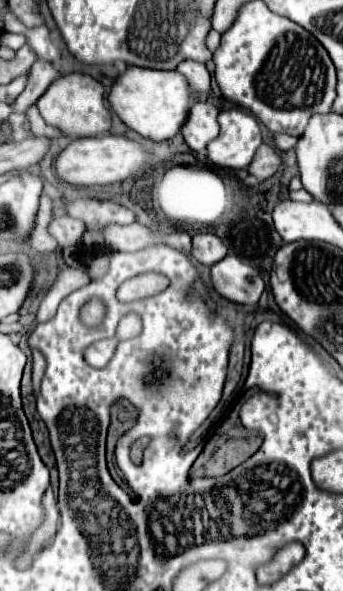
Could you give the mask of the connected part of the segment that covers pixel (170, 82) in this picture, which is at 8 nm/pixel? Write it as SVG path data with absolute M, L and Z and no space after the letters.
M127 67L127 71L113 81L107 99L117 117L141 137L151 141L167 141L179 133L187 119L191 107L191 89L185 77L177 71Z

